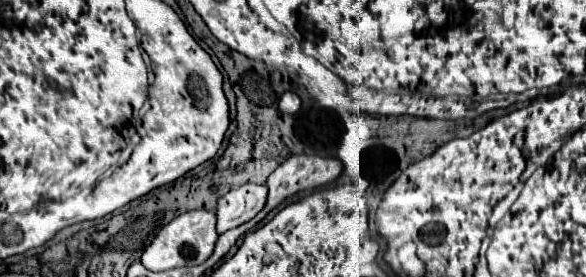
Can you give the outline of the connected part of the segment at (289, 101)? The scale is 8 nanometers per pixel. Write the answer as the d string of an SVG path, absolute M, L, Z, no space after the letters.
M283 93L281 101L279 101L279 109L283 113L291 113L293 115L293 113L299 111L299 107L301 107L301 99L299 99L297 93Z

